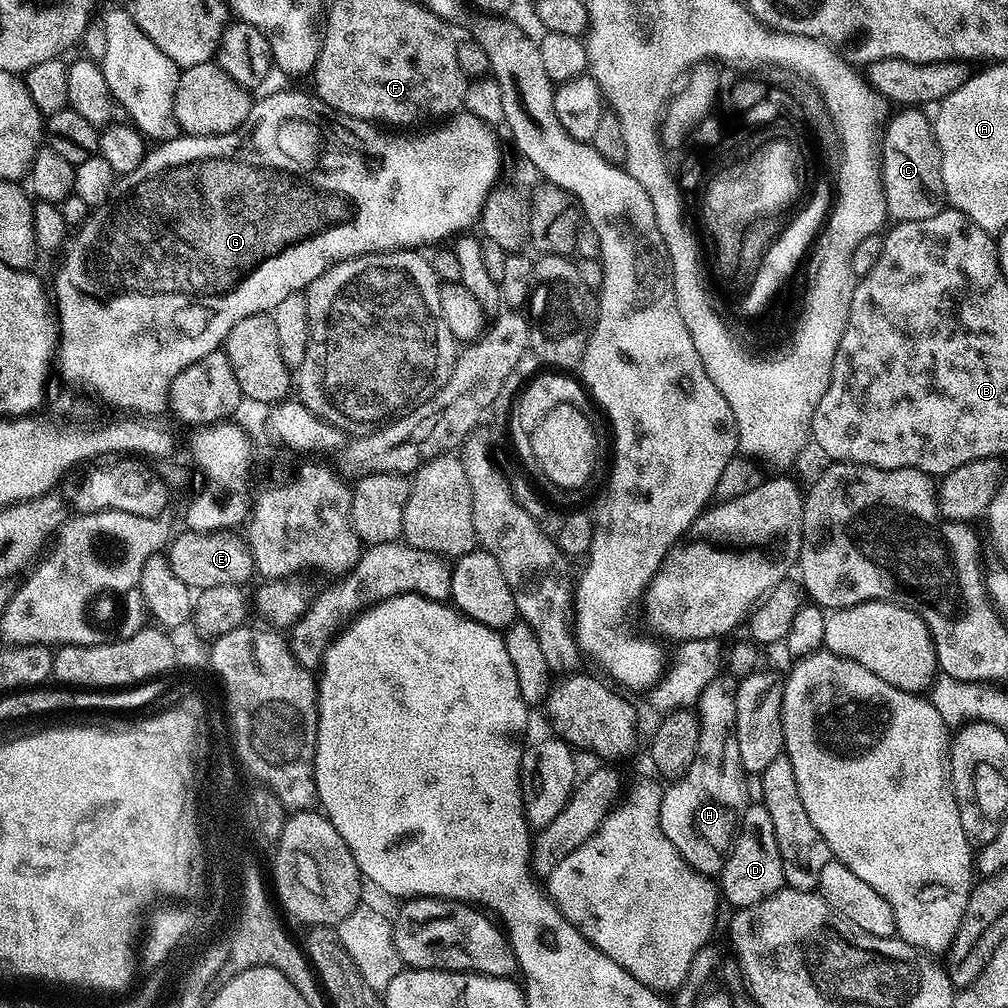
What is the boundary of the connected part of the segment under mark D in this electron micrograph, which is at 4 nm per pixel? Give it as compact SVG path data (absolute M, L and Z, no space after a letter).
M752 802L740 817L732 851L718 877L718 888L723 899L732 903L733 909L749 908L761 904L766 898L785 887L782 874L782 854L778 854L778 838L774 838L774 825L763 803Z

